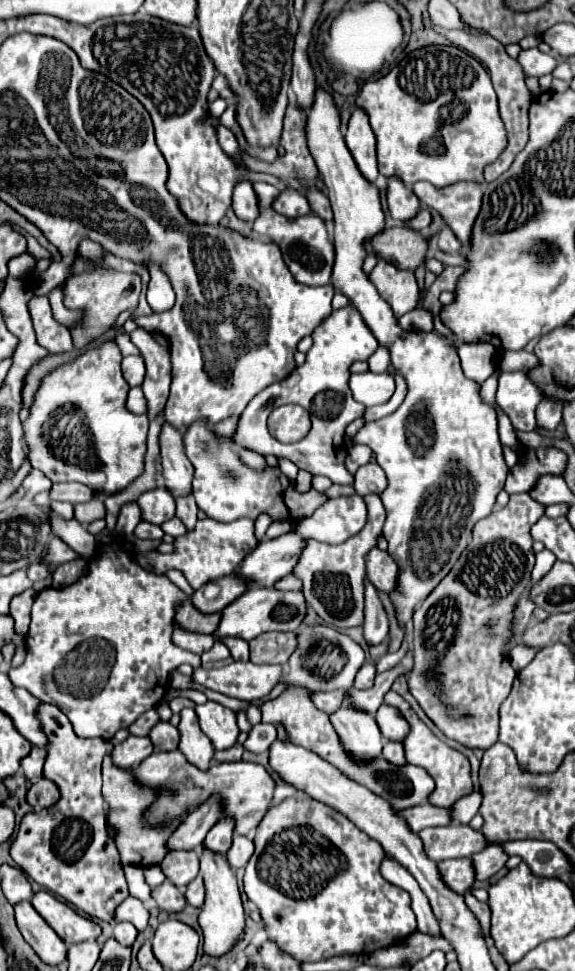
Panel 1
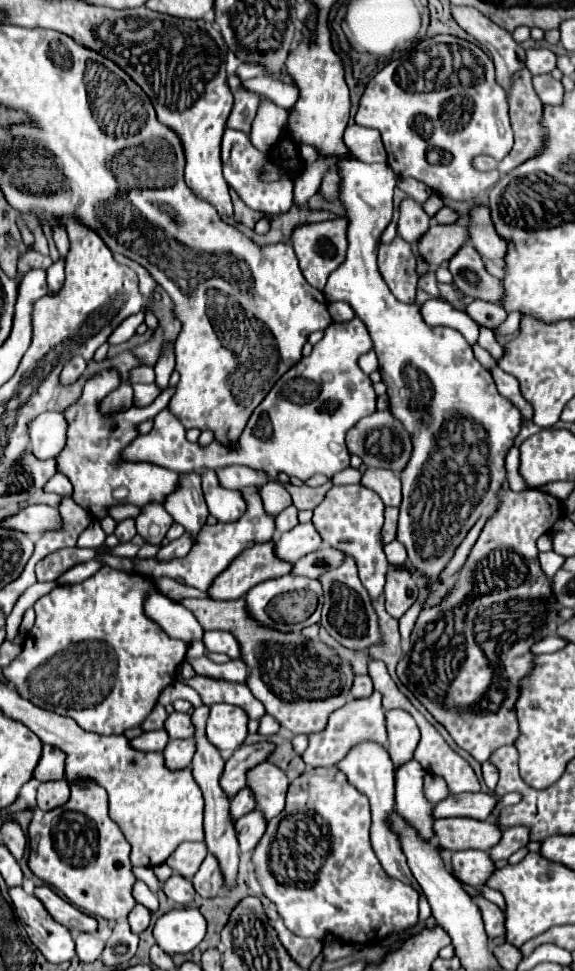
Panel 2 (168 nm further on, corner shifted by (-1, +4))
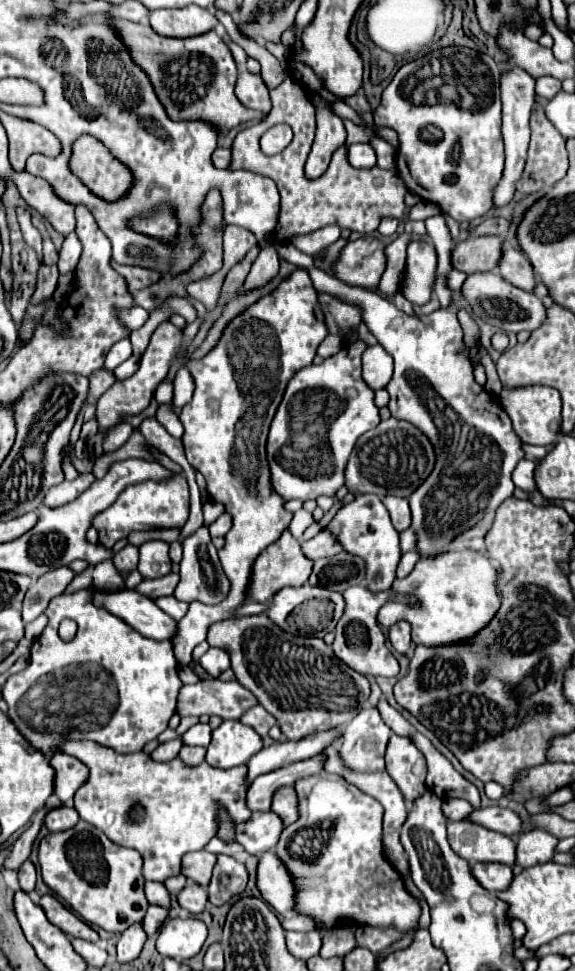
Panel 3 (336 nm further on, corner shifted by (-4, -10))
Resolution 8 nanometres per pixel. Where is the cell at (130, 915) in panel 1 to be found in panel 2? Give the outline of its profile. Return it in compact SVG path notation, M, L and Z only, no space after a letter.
M136 881L132 893L134 893L136 903L142 903L142 905L150 907L152 911L158 911L158 897L156 897L156 893L152 893L152 891L148 889L148 885L146 885L144 881Z

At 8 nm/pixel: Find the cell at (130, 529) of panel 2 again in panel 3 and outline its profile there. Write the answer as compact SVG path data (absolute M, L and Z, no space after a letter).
M125 545L113 557L115 567L121 569L121 571L133 571L133 569L137 569L137 561L139 561L139 549L135 545Z

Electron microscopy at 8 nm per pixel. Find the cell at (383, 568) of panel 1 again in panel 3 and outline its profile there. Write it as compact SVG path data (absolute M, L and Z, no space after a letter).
M397 621L395 625L391 625L389 629L389 639L393 643L393 647L399 653L409 653L409 641L411 641L411 627L407 621Z

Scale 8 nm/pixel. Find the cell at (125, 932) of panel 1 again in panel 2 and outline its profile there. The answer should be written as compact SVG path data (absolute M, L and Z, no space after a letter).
M136 905L132 911L130 911L130 915L128 915L128 923L130 923L130 927L132 927L132 931L134 933L142 933L146 927L148 927L148 923L150 923L150 911L144 907L144 905Z

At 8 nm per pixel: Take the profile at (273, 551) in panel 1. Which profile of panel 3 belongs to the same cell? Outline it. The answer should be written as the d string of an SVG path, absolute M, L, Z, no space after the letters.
M319 531L313 539L309 541L303 541L301 543L301 551L307 559L311 561L317 561L317 559L323 559L323 557L333 557L337 553L341 553L341 545L335 543L333 535L329 535L329 531Z

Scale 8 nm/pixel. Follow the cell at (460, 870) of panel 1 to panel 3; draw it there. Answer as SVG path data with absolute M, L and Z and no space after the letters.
M475 863L471 865L471 873L487 891L505 891L513 879L511 867L501 863Z

